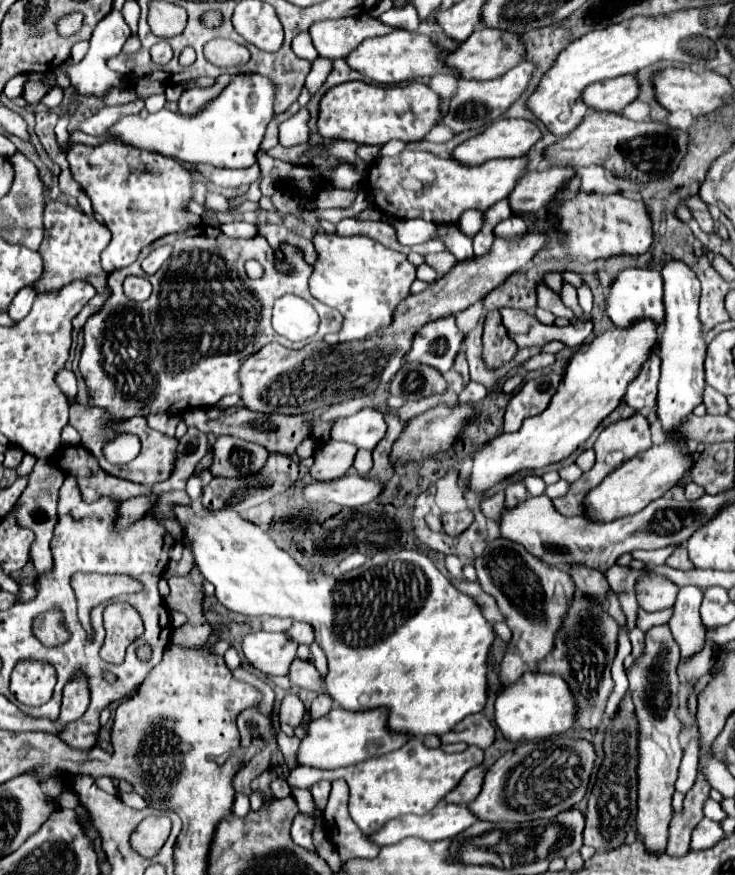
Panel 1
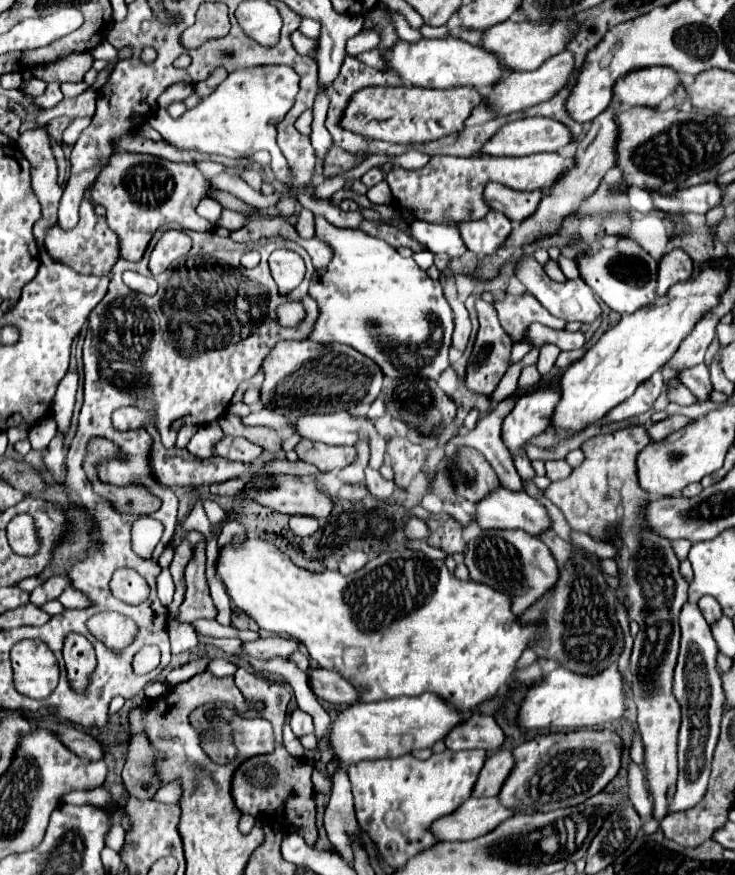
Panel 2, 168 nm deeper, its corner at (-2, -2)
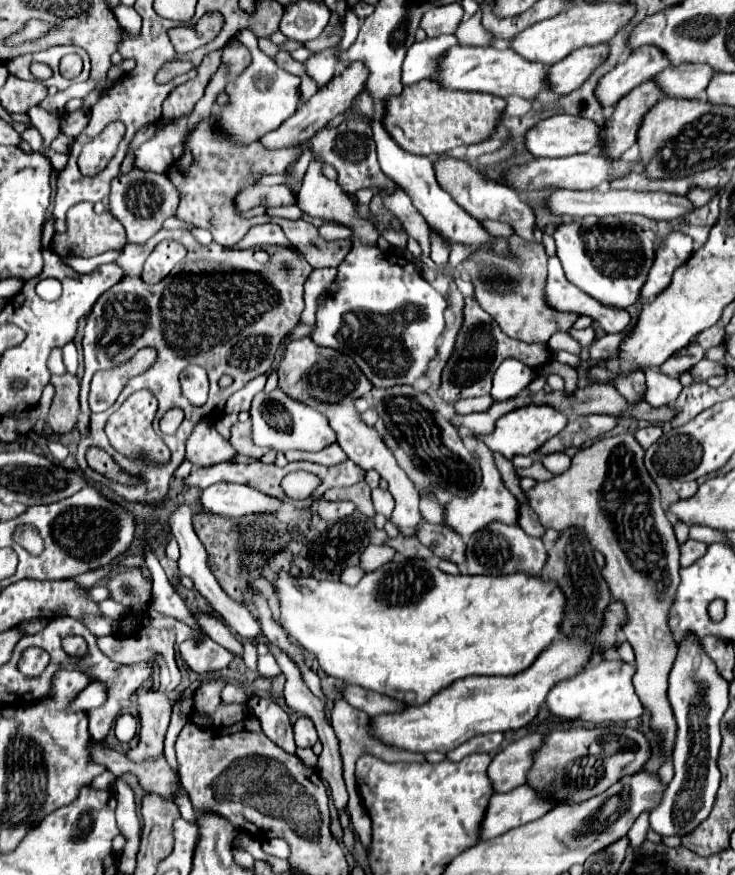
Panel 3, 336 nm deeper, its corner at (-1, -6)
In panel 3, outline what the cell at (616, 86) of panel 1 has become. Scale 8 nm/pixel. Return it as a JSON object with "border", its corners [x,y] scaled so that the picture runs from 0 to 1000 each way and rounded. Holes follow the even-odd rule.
{"border":[[[927,73],[921,75],[907,75],[907,80],[899,80],[891,85],[891,94],[897,103],[902,103],[905,110],[916,112],[946,112],[951,105],[956,105],[970,87],[970,80],[959,73],[937,75]]]}

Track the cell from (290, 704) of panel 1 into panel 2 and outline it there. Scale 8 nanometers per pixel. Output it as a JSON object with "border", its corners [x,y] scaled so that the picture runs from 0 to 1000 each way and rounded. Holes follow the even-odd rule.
{"border":[[[403,809],[395,818],[395,832],[403,841],[414,841],[414,839],[424,839],[427,837],[427,827],[424,827],[424,818],[419,818],[416,814],[411,814],[408,809]]]}

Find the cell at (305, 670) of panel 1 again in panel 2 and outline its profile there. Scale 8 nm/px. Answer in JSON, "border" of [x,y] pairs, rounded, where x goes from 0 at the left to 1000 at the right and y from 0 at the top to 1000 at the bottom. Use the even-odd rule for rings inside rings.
{"border":[[[441,763],[427,766],[422,773],[422,786],[435,800],[449,805],[476,807],[490,802],[490,791],[473,777],[468,777],[460,768],[452,768],[452,766],[441,766]]]}

